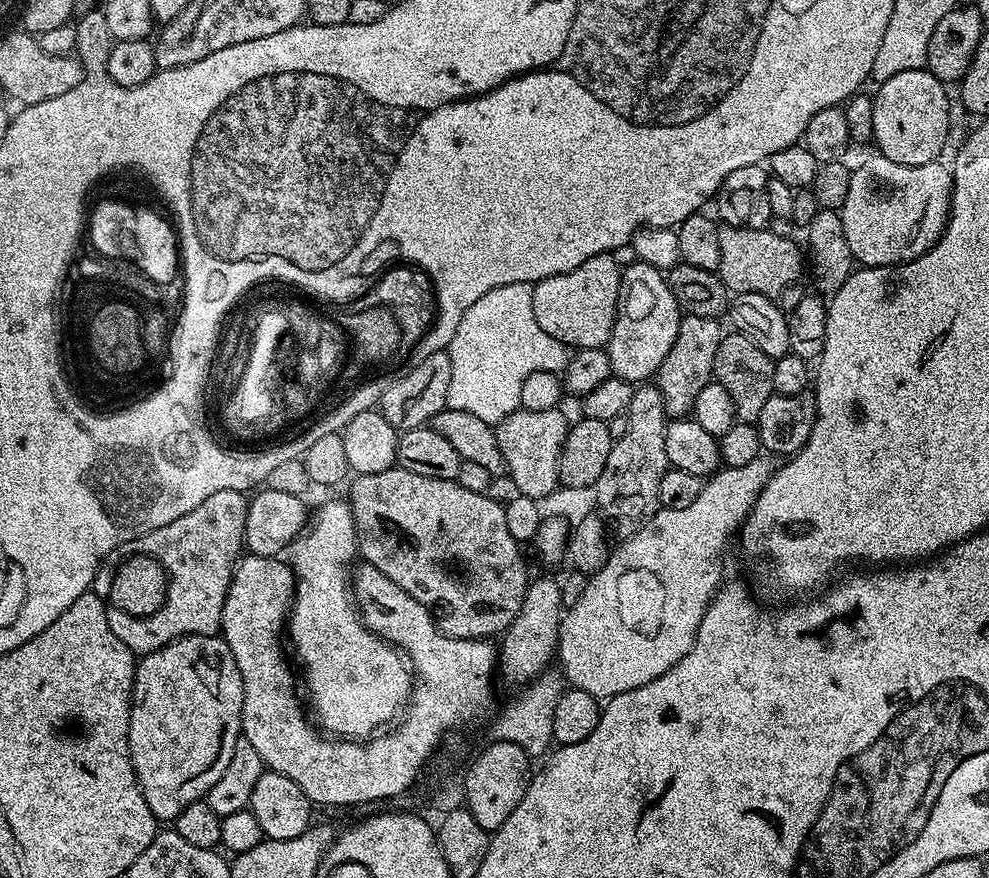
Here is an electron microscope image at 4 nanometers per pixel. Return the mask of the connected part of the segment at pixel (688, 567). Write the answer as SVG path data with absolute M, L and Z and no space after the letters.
M767 459L746 462L746 466L721 467L705 483L702 494L698 494L691 506L682 510L660 508L629 535L633 536L621 548L613 547L609 551L606 566L588 576L582 598L565 611L560 622L558 664L560 660L563 679L568 679L571 687L586 690L597 698L626 694L626 690L638 690L638 686L654 682L654 678L666 674L666 670L686 658L708 604L722 584L720 555L773 474L773 461Z

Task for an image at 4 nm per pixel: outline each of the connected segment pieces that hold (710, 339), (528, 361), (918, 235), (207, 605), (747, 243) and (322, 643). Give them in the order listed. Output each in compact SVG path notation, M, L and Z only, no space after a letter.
M685 315L678 326L678 338L674 338L674 346L670 346L670 354L666 354L666 362L662 362L659 372L654 377L655 387L664 396L664 413L669 418L684 418L691 413L702 386L713 383L712 363L714 354L718 354L718 346L722 329L719 319L698 318Z
M514 282L510 286L498 286L490 290L490 294L482 294L470 310L458 322L458 330L454 330L454 338L447 346L451 365L450 388L447 407L464 410L490 425L503 422L511 412L520 408L522 398L522 382L530 378L530 374L539 372L563 373L570 359L569 349L558 338L550 338L542 326L538 326L538 318L534 318L533 285Z
M873 154L869 160L852 168L850 191L846 193L846 202L838 211L853 261L866 268L890 268L893 264L910 262L934 247L944 233L951 209L952 174L947 163L902 166L902 162L890 162L890 158Z
M218 490L218 494L210 494L206 502L194 506L190 514L182 514L182 518L174 518L174 522L158 526L158 530L150 530L150 534L142 534L142 538L134 538L134 542L126 542L118 546L118 550L110 550L110 554L106 554L92 579L91 591L105 598L111 597L112 587L121 576L124 580L140 580L129 586L129 597L124 596L120 600L122 607L148 608L152 600L160 600L160 608L145 616L135 616L124 608L109 607L110 630L114 630L118 642L122 642L137 657L141 657L174 642L179 636L214 636L221 631L222 610L232 581L232 572L236 569L236 561L245 551L244 519L248 513L248 502L249 497L245 493Z
M724 224L723 227L721 227L720 233L718 234L718 243L722 246L722 262L720 263L720 271L719 271L718 275L719 275L720 279L724 281L725 286L728 287L729 293L739 294L741 292L749 292L750 294L762 294L763 296L770 296L773 298L779 297L780 292L785 291L789 286L791 286L791 284L795 284L795 283L797 283L797 281L799 281L801 279L801 277L799 277L800 276L800 250L801 250L801 254L802 254L801 245L799 248L799 246L796 245L794 241L787 240L786 237L779 236L779 234L776 232L767 232L767 230L764 228L752 228L752 227L753 226L745 226L743 228L735 228L734 226L730 226L729 224Z
M347 499L328 500L317 512L313 511L304 531L292 541L291 552L290 567L296 577L296 591L292 610L288 613L286 640L292 643L292 652L304 671L302 688L308 691L311 715L325 733L345 740L363 741L391 725L401 715L412 694L414 676L400 649L368 629L356 606L350 569L352 559L357 559L358 545L352 505Z

